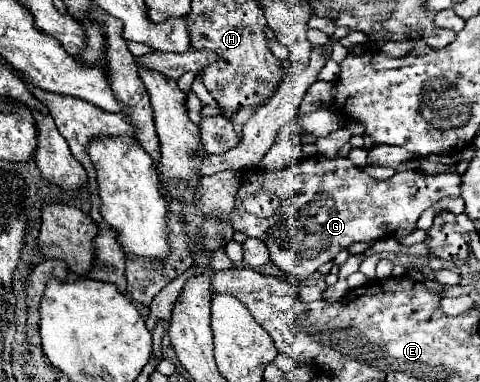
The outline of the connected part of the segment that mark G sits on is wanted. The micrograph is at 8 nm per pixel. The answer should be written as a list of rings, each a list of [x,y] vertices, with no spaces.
[[[260,168],[244,170],[238,192],[266,190],[280,196],[280,214],[270,218],[256,218],[244,210],[240,202],[228,216],[236,232],[262,240],[270,250],[270,260],[284,272],[294,276],[308,276],[320,264],[334,260],[334,256],[352,242],[386,238],[398,228],[414,226],[420,214],[444,196],[460,196],[460,174],[422,174],[420,170],[402,170],[388,180],[370,178],[362,168],[334,170],[322,176],[296,178],[278,172],[264,172]]]

